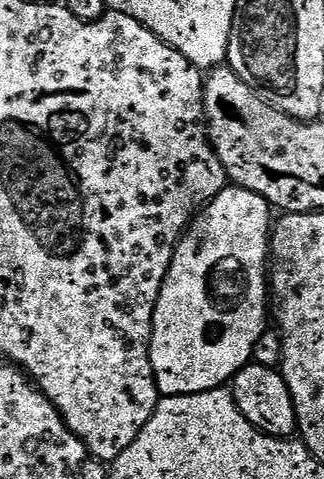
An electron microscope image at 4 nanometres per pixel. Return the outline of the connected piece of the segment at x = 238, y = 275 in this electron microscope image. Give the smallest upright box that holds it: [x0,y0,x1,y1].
[149,186,271,396]

